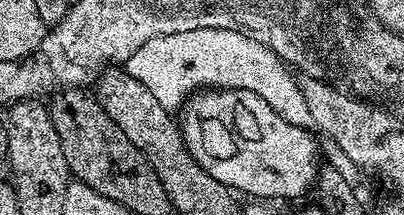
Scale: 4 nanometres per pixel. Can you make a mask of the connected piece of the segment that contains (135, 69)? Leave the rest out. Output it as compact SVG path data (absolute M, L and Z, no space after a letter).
M195 30L155 38L142 44L142 48L138 48L138 52L128 58L126 72L134 80L138 80L138 84L146 84L146 88L150 88L150 96L155 96L158 104L162 104L162 108L170 112L179 111L193 93L201 88L245 90L262 96L262 100L266 100L266 104L270 104L270 108L274 108L274 112L278 112L282 120L295 126L312 126L310 108L306 108L306 96L302 96L297 75L273 50L250 40L245 34L234 34L230 30Z

